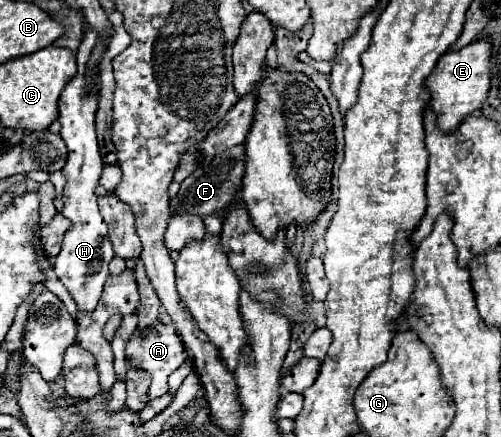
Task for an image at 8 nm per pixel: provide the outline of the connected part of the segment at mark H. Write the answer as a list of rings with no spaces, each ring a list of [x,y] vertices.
[[[84,25],[84,39],[76,51],[76,59],[78,59],[78,73],[72,77],[72,81],[64,87],[60,101],[58,101],[58,109],[60,109],[60,117],[58,121],[62,123],[62,139],[68,145],[68,161],[62,169],[62,173],[66,175],[66,187],[64,187],[64,211],[62,215],[68,217],[72,221],[72,231],[68,231],[68,235],[64,235],[64,243],[62,243],[62,251],[60,255],[54,259],[54,271],[56,277],[64,283],[64,287],[70,291],[70,295],[74,297],[76,305],[80,311],[94,311],[104,283],[108,279],[108,263],[114,257],[112,251],[112,243],[108,239],[108,227],[102,219],[102,215],[98,213],[98,203],[96,203],[96,193],[94,187],[98,185],[100,173],[102,173],[102,157],[98,151],[98,139],[96,139],[96,131],[94,131],[94,115],[98,109],[98,93],[100,93],[100,81],[98,81],[98,73],[100,71],[92,71],[92,81],[86,81],[86,73],[88,73],[88,59],[96,47],[98,41],[108,41],[106,37],[100,37],[98,31],[94,31],[92,27]]]

